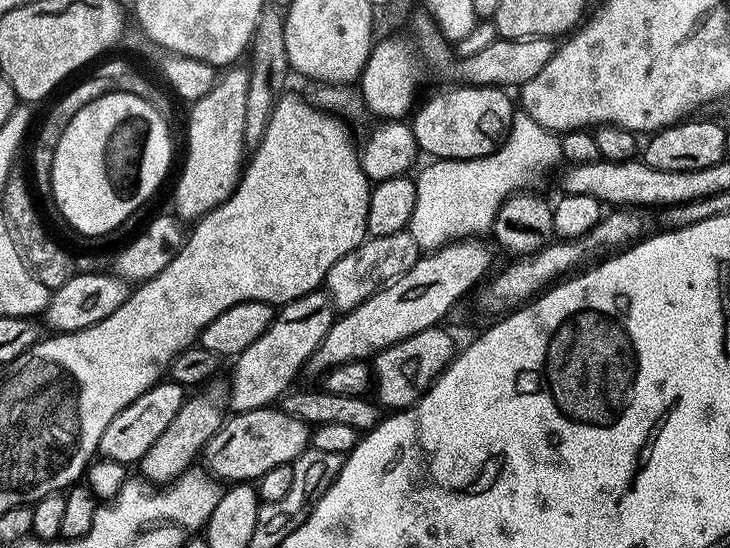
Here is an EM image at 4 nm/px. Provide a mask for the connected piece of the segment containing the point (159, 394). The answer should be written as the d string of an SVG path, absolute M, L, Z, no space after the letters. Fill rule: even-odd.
M171 380L159 381L148 391L144 391L129 406L124 407L102 430L97 453L103 458L130 466L139 463L150 446L161 437L162 431L170 426L186 399L185 387Z

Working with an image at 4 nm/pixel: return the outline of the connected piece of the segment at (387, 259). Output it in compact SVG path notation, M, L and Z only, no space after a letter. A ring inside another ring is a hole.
M407 230L398 234L386 234L365 239L363 244L350 250L350 254L338 258L338 262L334 262L334 266L330 266L326 291L333 309L346 313L352 308L357 308L385 284L415 266L421 255L422 250L418 246L418 242L414 242L411 232Z

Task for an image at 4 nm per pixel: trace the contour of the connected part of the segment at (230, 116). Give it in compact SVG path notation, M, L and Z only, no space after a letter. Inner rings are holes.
M232 66L228 72L219 77L210 90L210 94L191 105L192 113L188 116L188 157L184 160L184 169L180 172L180 181L176 184L176 193L172 196L175 215L181 221L195 222L208 212L213 212L219 204L224 203L236 190L236 185L242 175L242 165L246 160L246 145L244 142L244 123L246 122L246 94L248 70L244 66Z

